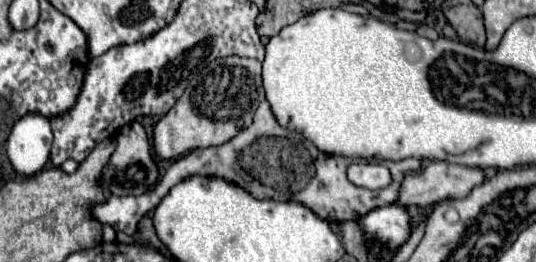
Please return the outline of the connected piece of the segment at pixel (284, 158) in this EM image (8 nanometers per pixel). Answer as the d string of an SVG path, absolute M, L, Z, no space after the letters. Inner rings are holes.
M262 101L254 113L254 123L240 131L234 139L230 139L224 145L218 147L206 147L206 149L194 149L188 155L180 157L162 177L162 181L156 185L154 191L134 197L108 197L106 203L96 205L92 209L92 215L102 223L110 225L114 229L124 231L126 235L132 235L138 227L138 221L152 211L162 197L182 179L192 175L214 175L224 177L244 189L248 189L258 199L274 199L274 201L298 201L304 203L308 209L312 209L318 217L324 221L356 221L368 211L376 207L384 207L388 203L394 203L398 199L404 171L408 169L420 169L422 163L418 159L402 159L402 161L386 161L386 167L392 173L392 183L386 189L370 191L352 185L346 179L346 167L350 165L348 157L336 157L322 153L316 149L310 141L306 141L302 135L292 133L278 125L270 105ZM402 177L402 179L400 179Z

